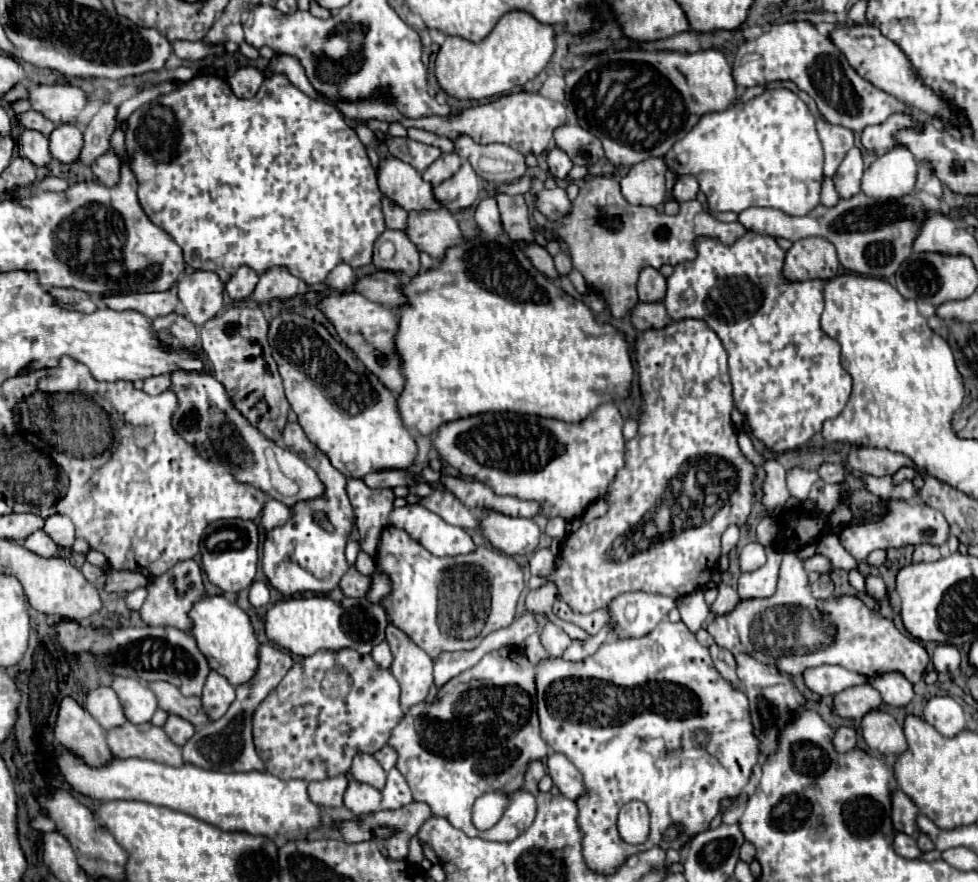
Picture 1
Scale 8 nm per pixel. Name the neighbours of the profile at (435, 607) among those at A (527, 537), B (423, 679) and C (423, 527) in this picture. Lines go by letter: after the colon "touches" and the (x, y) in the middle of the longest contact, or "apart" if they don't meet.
A: touches (501, 550)
B: touches (411, 639)
C: touches (402, 530)

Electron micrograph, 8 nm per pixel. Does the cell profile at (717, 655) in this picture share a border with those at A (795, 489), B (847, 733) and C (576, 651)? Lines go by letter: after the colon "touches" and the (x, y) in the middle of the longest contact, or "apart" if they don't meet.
A: apart
B: apart
C: apart

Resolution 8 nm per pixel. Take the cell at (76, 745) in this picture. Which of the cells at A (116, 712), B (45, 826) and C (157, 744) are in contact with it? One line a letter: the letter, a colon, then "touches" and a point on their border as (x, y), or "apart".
A: touches (93, 718)
B: apart
C: touches (108, 745)

